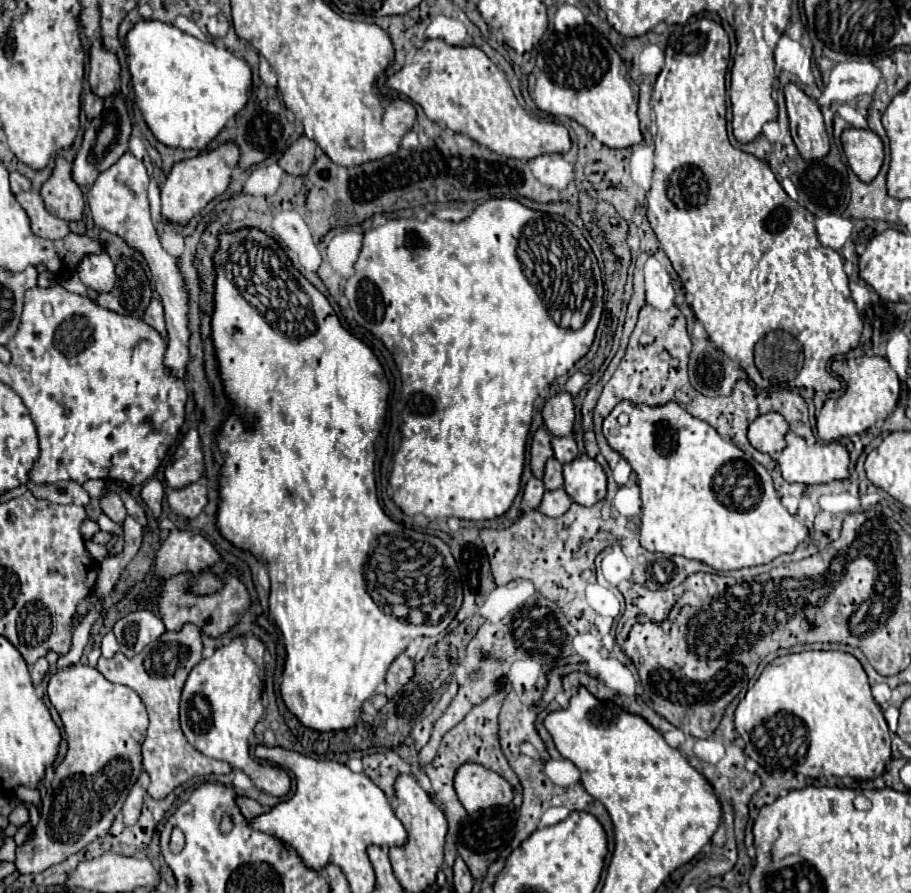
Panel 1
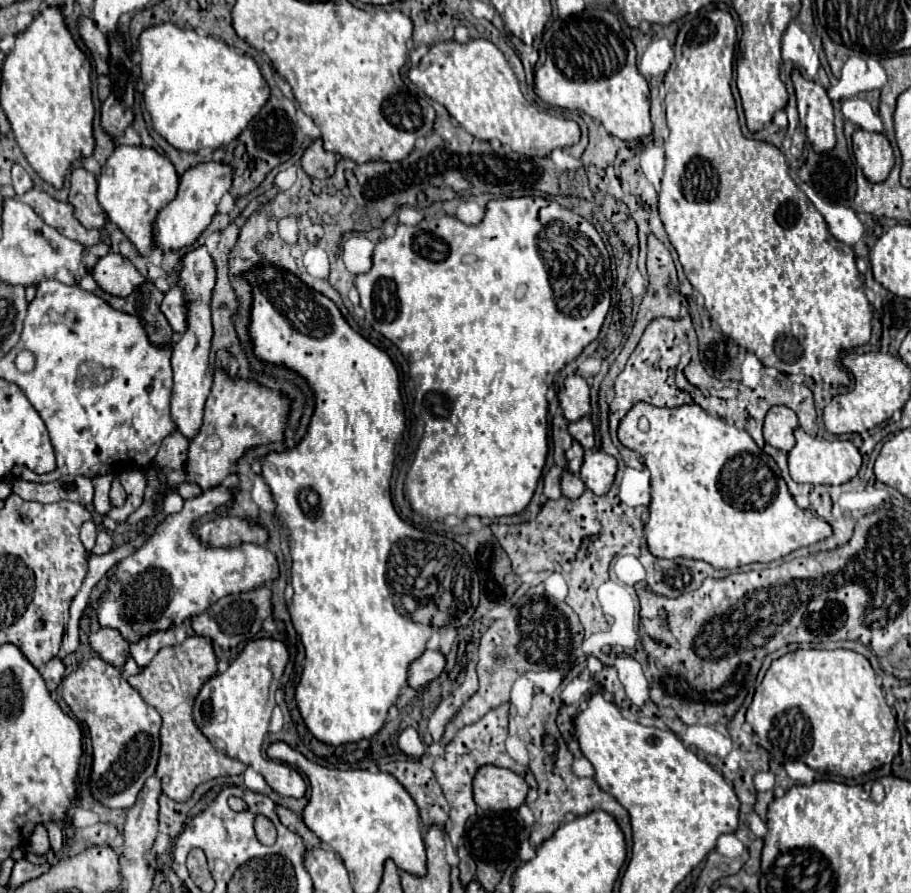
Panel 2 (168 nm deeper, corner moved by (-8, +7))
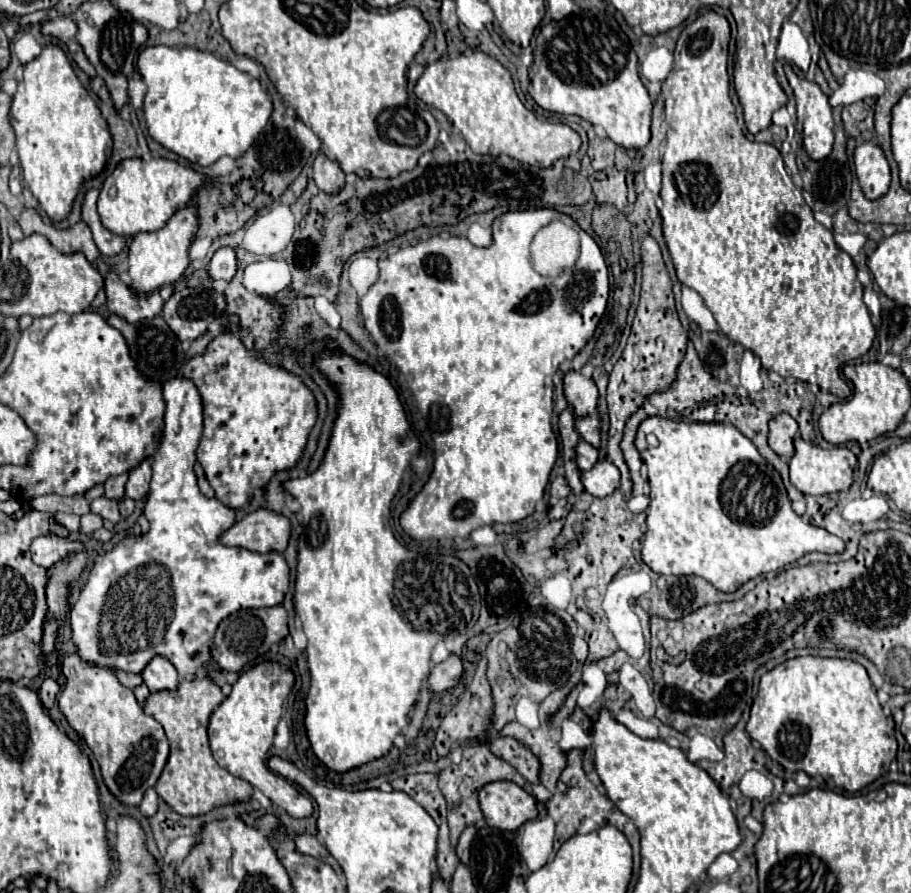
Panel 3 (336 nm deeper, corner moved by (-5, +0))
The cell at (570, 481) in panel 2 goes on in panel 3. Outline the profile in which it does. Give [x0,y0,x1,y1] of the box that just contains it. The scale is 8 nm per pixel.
[564,460,584,494]

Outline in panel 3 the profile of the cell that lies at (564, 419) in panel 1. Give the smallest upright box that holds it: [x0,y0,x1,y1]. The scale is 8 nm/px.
[564,370,598,418]

